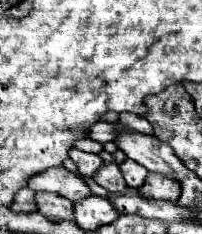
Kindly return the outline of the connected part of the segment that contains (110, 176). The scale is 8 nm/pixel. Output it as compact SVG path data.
M104 162L104 164L100 166L100 170L94 172L92 178L94 178L100 186L104 186L108 192L122 192L122 190L126 188L126 180L124 180L118 164L114 164L114 162L110 162L110 164Z

